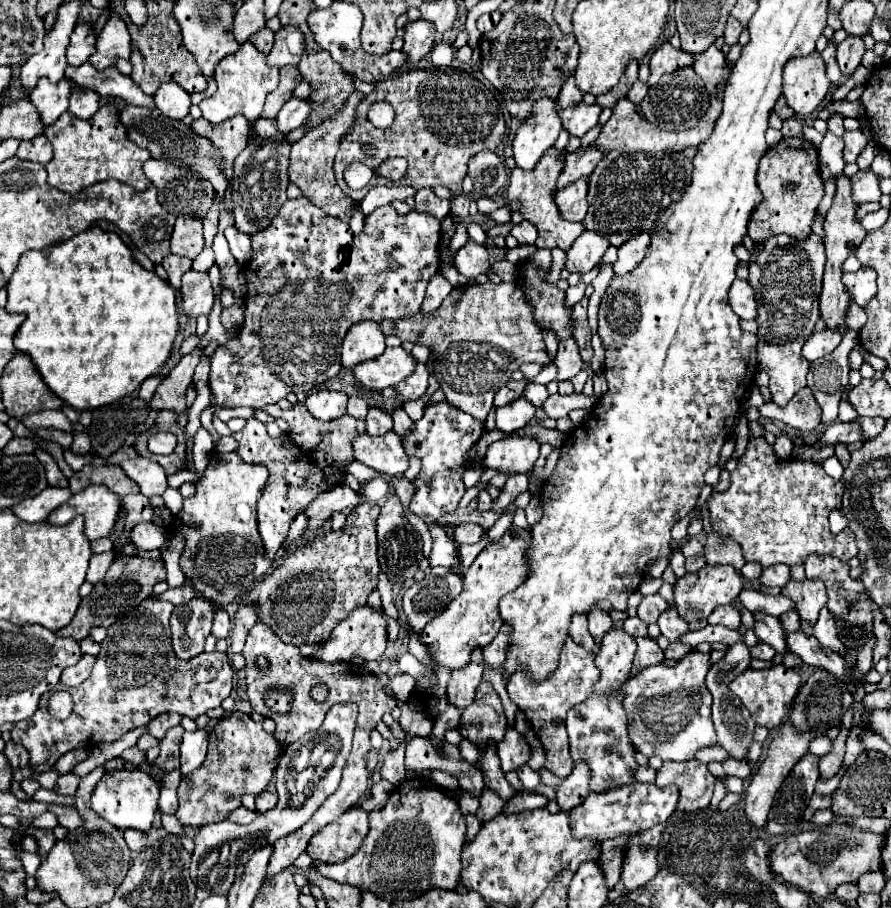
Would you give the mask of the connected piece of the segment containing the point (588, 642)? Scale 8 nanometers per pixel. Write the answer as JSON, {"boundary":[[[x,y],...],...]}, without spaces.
{"boundary":[[[574,617],[574,619],[572,619],[572,625],[570,625],[570,637],[572,637],[572,641],[574,641],[574,643],[582,645],[584,649],[592,651],[594,655],[596,655],[596,653],[598,653],[598,649],[600,649],[600,647],[594,643],[592,635],[588,633],[586,617]]]}

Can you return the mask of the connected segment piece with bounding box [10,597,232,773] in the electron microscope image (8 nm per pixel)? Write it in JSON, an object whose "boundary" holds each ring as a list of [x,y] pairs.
{"boundary":[[[150,597],[108,629],[92,675],[78,687],[64,687],[74,701],[72,713],[64,721],[48,715],[50,695],[44,695],[38,711],[28,721],[14,723],[10,731],[12,741],[28,749],[34,771],[50,771],[68,749],[90,747],[90,743],[112,743],[136,727],[146,727],[162,713],[180,713],[196,719],[220,707],[232,689],[228,655],[224,651],[212,651],[200,653],[190,661],[176,659],[170,647],[168,623],[172,609],[172,603]]]}

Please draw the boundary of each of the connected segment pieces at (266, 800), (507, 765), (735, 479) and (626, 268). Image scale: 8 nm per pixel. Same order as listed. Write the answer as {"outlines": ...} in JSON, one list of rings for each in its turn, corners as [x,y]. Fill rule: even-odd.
{"outlines":[[[[264,791],[256,797],[256,811],[258,813],[266,813],[268,809],[272,809],[276,805],[276,793],[270,793],[270,791]]],[[[514,727],[506,731],[504,741],[500,741],[498,745],[498,757],[502,761],[502,769],[508,771],[516,771],[520,765],[526,765],[528,759],[532,755],[532,749],[526,741],[524,735],[520,735]]],[[[752,437],[748,441],[746,453],[742,459],[738,459],[738,467],[730,473],[730,487],[722,493],[712,493],[708,497],[708,507],[710,507],[710,525],[712,531],[716,531],[720,537],[730,537],[738,541],[742,547],[742,555],[746,561],[760,563],[764,567],[784,563],[784,565],[802,565],[808,555],[818,553],[818,555],[832,555],[838,557],[840,561],[850,561],[856,557],[858,547],[854,541],[854,533],[850,529],[840,531],[838,535],[834,533],[822,533],[828,527],[828,515],[834,509],[840,509],[842,503],[842,493],[844,493],[844,481],[836,481],[826,471],[822,465],[812,463],[812,461],[802,461],[802,459],[778,459],[772,445],[764,437]],[[766,467],[780,467],[772,473],[766,475]]],[[[636,233],[636,237],[626,241],[618,249],[618,259],[612,265],[614,277],[622,277],[622,275],[634,271],[642,263],[648,247],[650,247],[650,235],[648,233]]]]}

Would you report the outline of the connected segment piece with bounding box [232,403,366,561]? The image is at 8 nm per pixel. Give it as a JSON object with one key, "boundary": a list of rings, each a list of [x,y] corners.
{"boundary":[[[302,403],[288,409],[288,413],[298,421],[288,419],[290,431],[278,439],[272,439],[266,433],[266,425],[258,419],[248,419],[242,431],[232,433],[232,437],[240,443],[238,455],[248,463],[262,463],[270,471],[266,489],[258,499],[258,533],[262,537],[264,557],[270,561],[274,561],[278,549],[286,541],[290,523],[294,521],[296,513],[304,511],[320,493],[330,491],[340,483],[346,473],[346,465],[354,459],[352,441],[366,433],[364,421],[348,415],[332,421],[316,421]]]}

